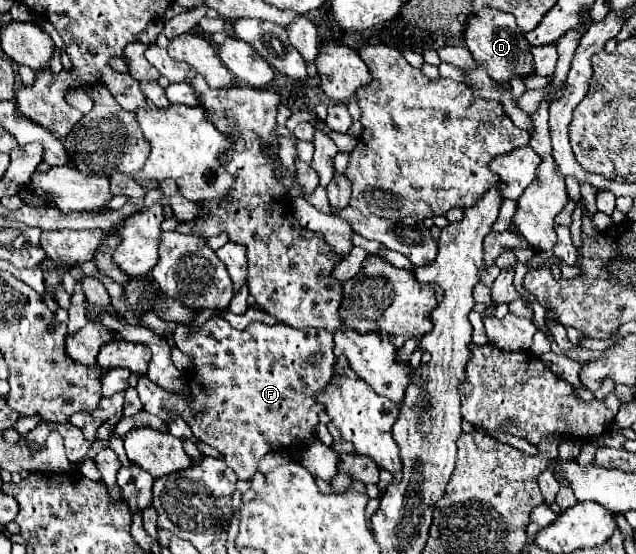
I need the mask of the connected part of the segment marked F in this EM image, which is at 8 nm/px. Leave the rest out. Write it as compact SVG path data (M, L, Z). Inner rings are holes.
M208 319L198 331L190 333L188 325L176 329L174 335L176 347L194 357L196 373L190 379L190 399L180 399L180 395L168 393L162 387L154 385L148 377L138 379L138 395L148 413L168 419L172 413L180 415L190 427L192 433L202 441L212 445L224 459L224 463L238 475L242 481L252 481L258 471L258 461L266 453L282 453L286 449L296 451L298 463L306 467L316 479L330 483L338 473L338 455L332 447L324 445L316 437L316 427L320 423L318 413L324 409L316 399L314 391L322 391L330 381L334 367L334 337L326 329L294 329L284 323L266 325L262 321L252 321L244 331L230 327L224 319ZM318 355L318 367L310 367L306 359Z

